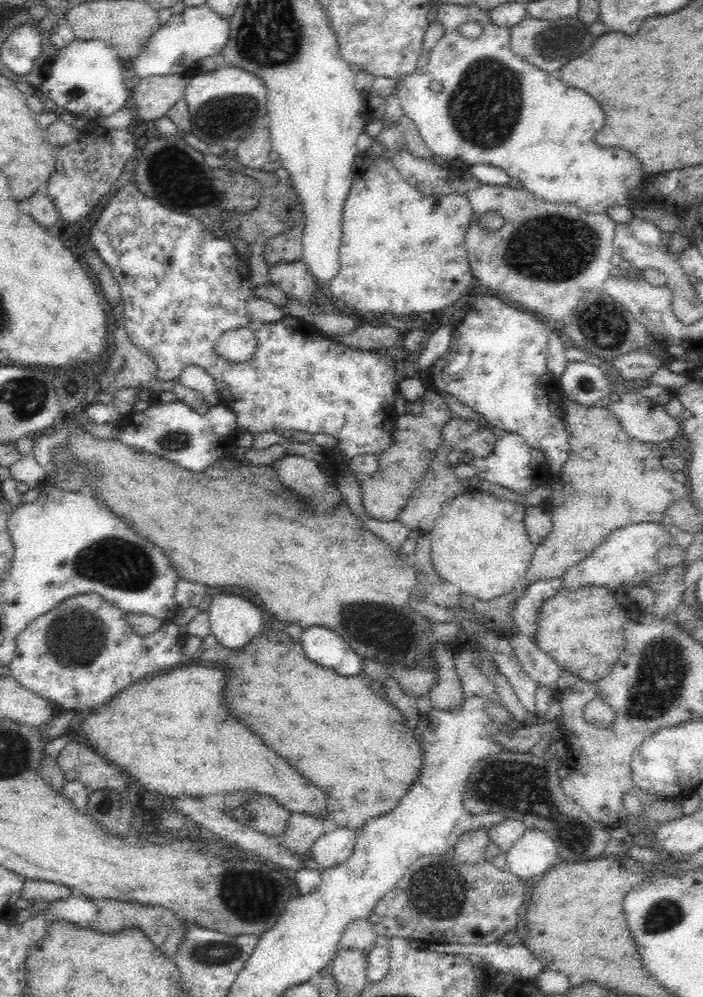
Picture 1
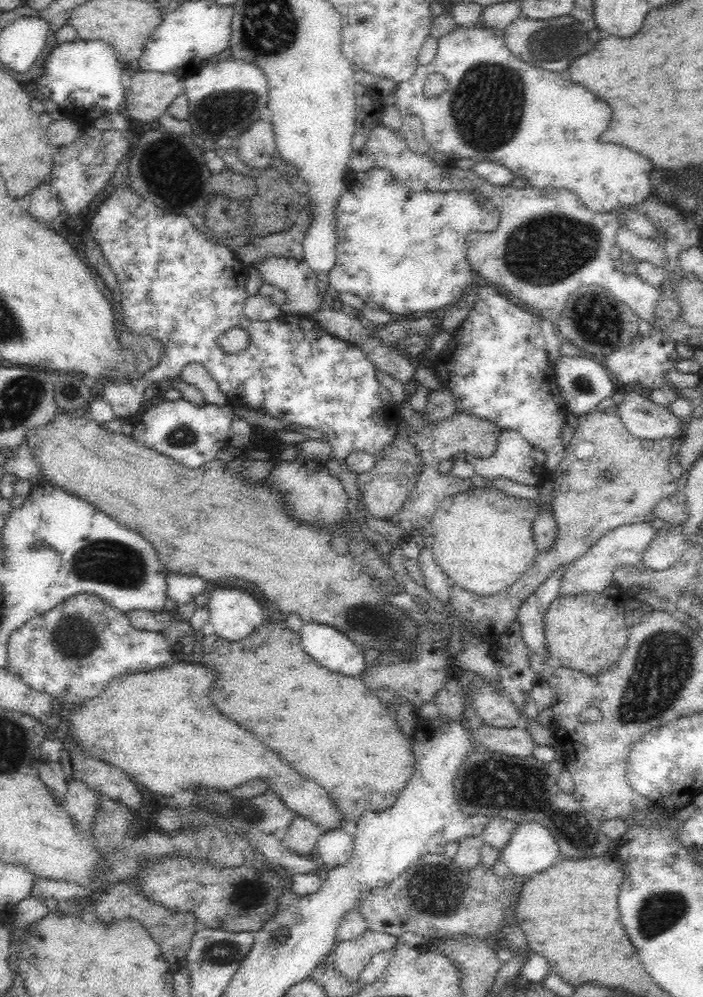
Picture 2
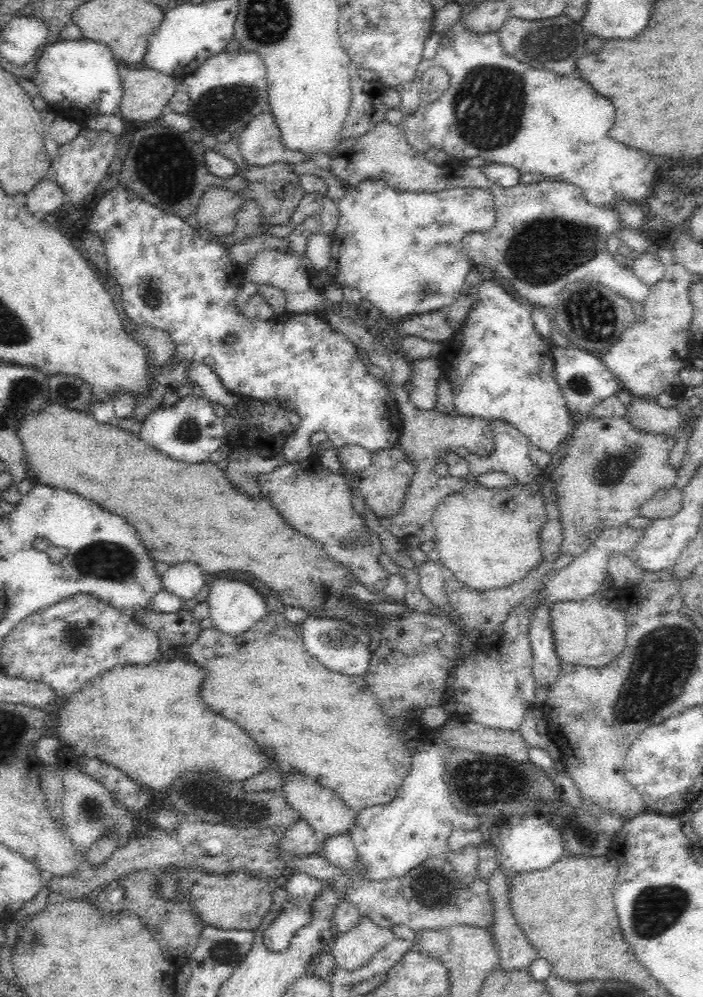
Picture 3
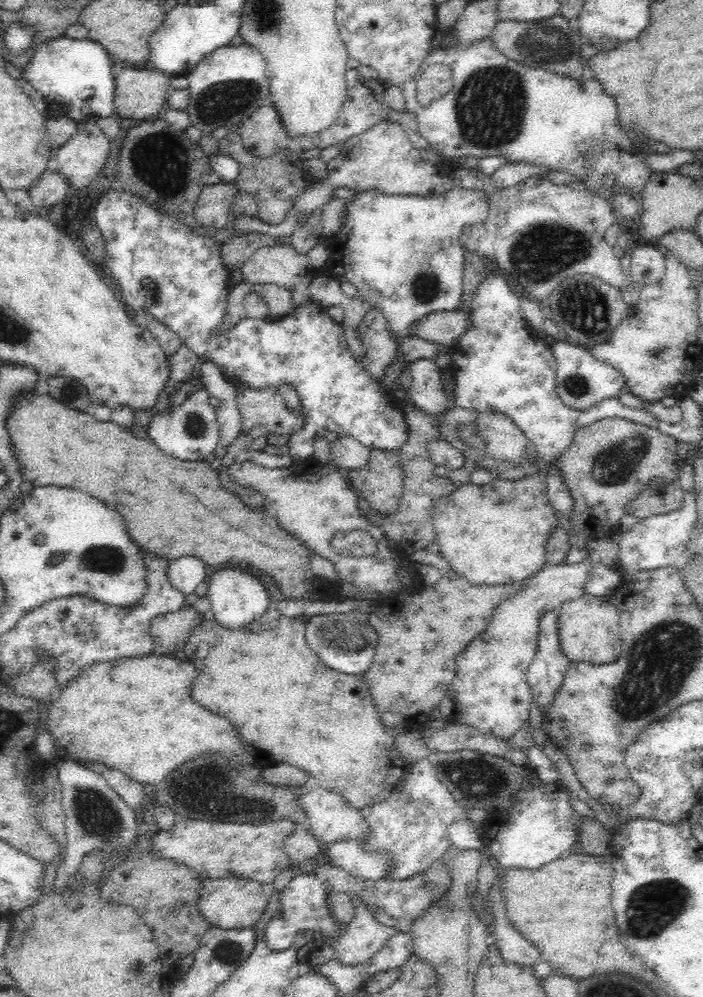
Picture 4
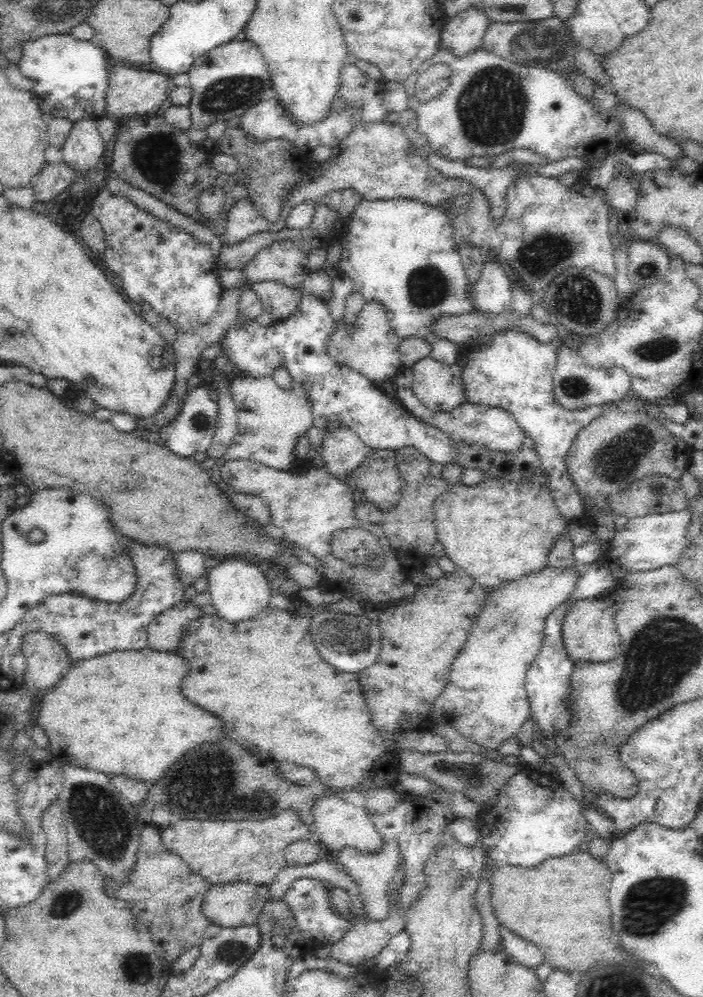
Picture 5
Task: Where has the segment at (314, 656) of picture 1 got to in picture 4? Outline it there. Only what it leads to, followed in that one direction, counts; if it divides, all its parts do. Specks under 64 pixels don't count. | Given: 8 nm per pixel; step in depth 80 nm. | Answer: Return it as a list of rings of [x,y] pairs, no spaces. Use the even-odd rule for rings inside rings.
[[[326,614],[307,617],[305,623],[308,647],[328,668],[353,675],[362,675],[368,670],[378,642],[377,630],[368,622],[359,622],[351,614]]]

